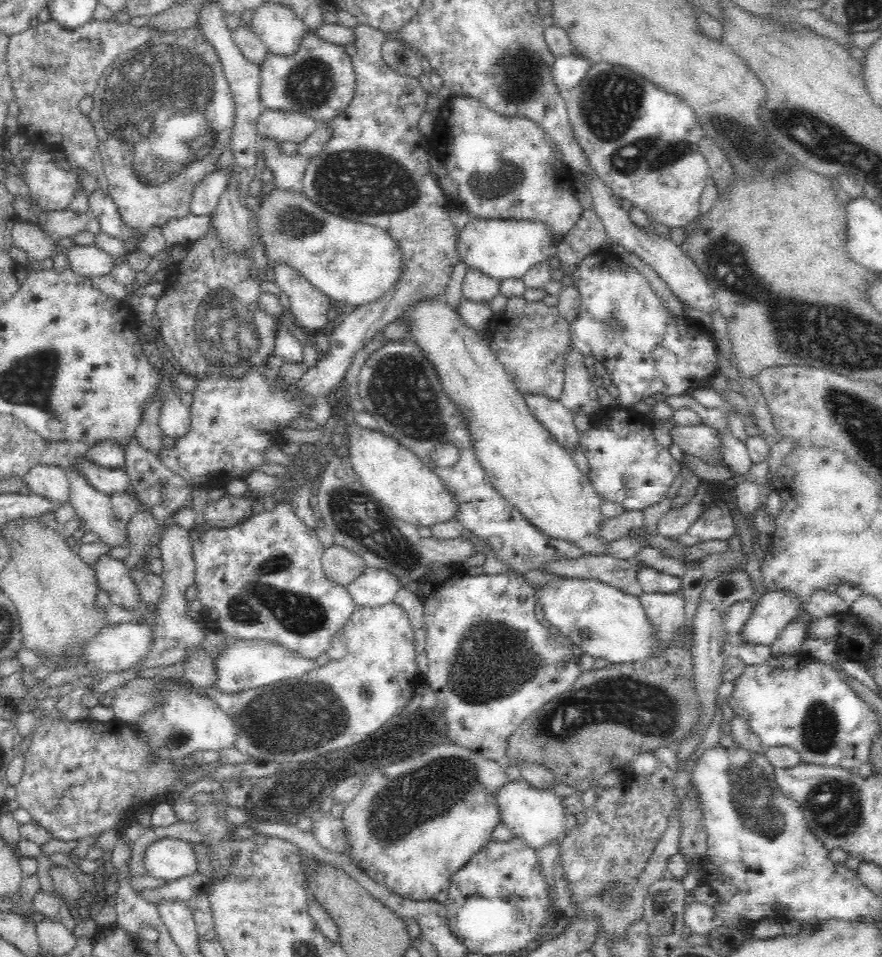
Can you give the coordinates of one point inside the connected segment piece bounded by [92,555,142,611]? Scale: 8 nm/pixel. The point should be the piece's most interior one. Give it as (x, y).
(112, 575)

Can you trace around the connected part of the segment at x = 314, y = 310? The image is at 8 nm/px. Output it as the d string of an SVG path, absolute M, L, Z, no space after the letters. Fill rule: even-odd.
M275 263L273 269L276 273L275 282L290 299L288 310L294 314L297 324L308 335L310 331L322 328L331 309L328 296L312 287L308 279L304 279L304 276L286 263Z

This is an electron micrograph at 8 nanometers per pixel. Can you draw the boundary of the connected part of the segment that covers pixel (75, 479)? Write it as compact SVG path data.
M67 470L67 477L71 486L69 504L83 520L85 530L94 532L109 548L128 546L126 525L114 516L109 495L98 492L76 471Z

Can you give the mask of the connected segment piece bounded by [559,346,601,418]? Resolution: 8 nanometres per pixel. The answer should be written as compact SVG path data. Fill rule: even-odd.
M575 348L570 349L566 353L566 374L563 384L562 394L559 401L574 414L586 415L589 418L593 415L595 410L601 408L598 395L596 394L596 387L592 385L592 373L583 364L583 354Z

